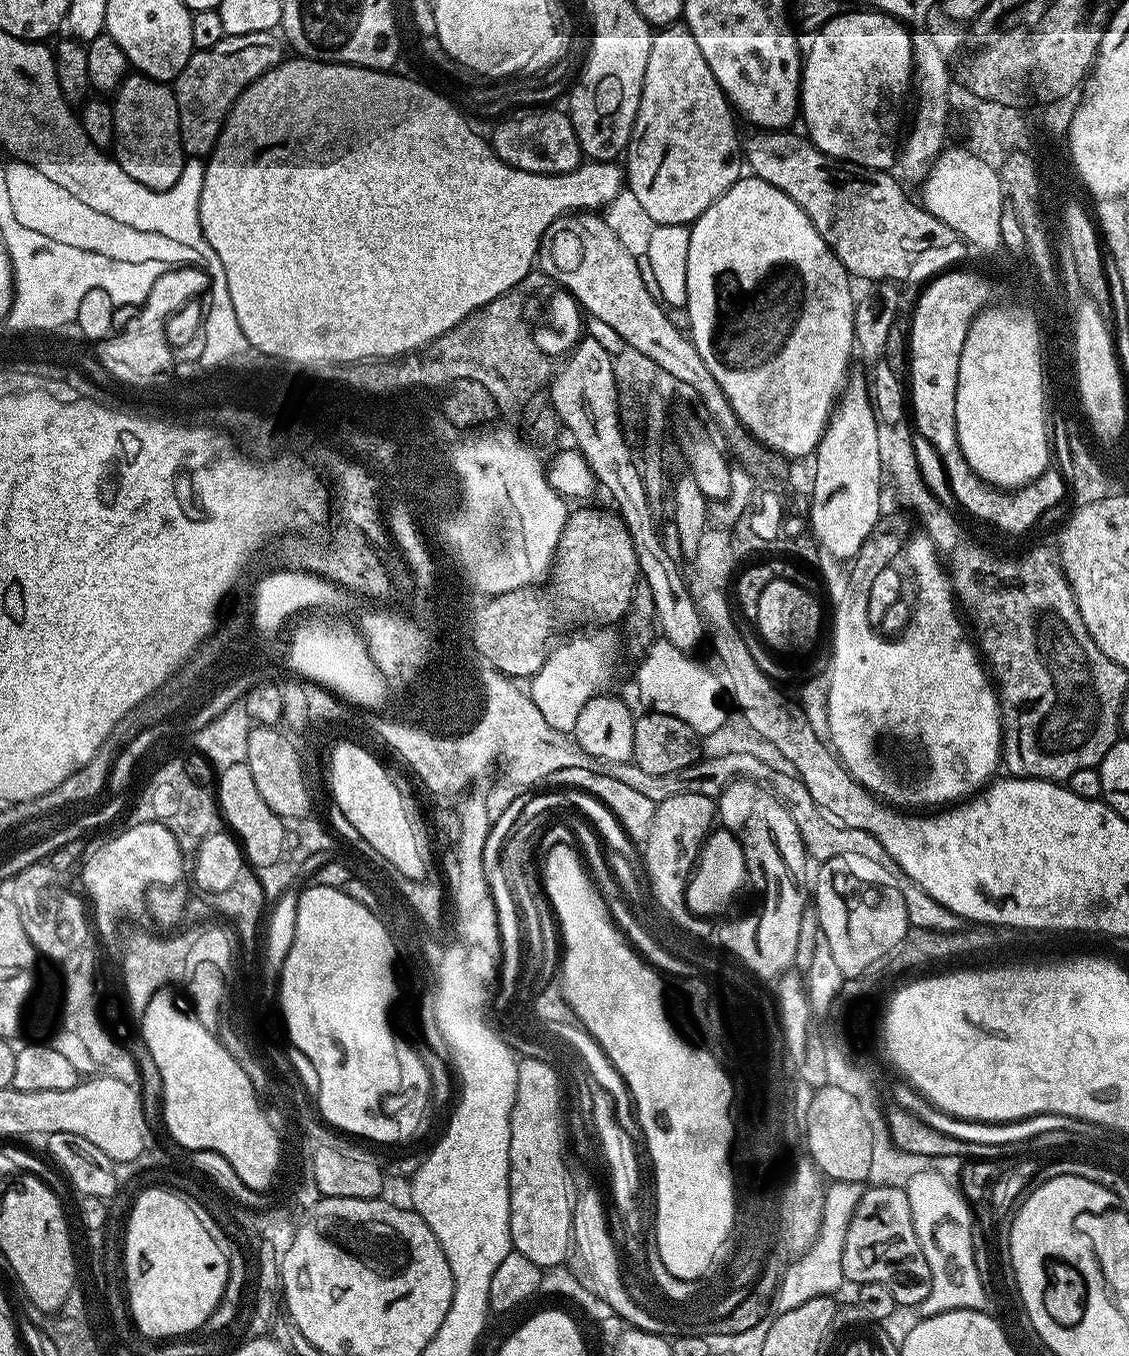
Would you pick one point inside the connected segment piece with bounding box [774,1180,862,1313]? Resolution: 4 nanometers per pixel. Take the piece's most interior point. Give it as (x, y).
(819, 1272)

